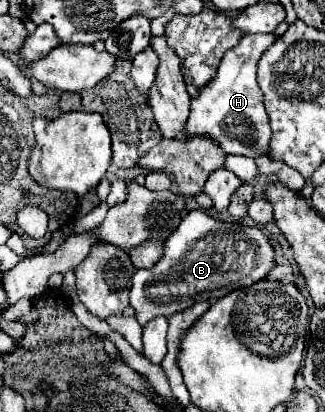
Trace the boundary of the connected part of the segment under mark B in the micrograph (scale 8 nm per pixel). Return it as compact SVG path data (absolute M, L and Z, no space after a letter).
M189 211L179 229L167 239L165 255L155 269L139 269L133 275L131 307L143 327L149 319L183 311L197 301L221 299L231 289L249 287L269 277L275 267L275 249L259 227L247 227L237 221L225 223L205 211Z

